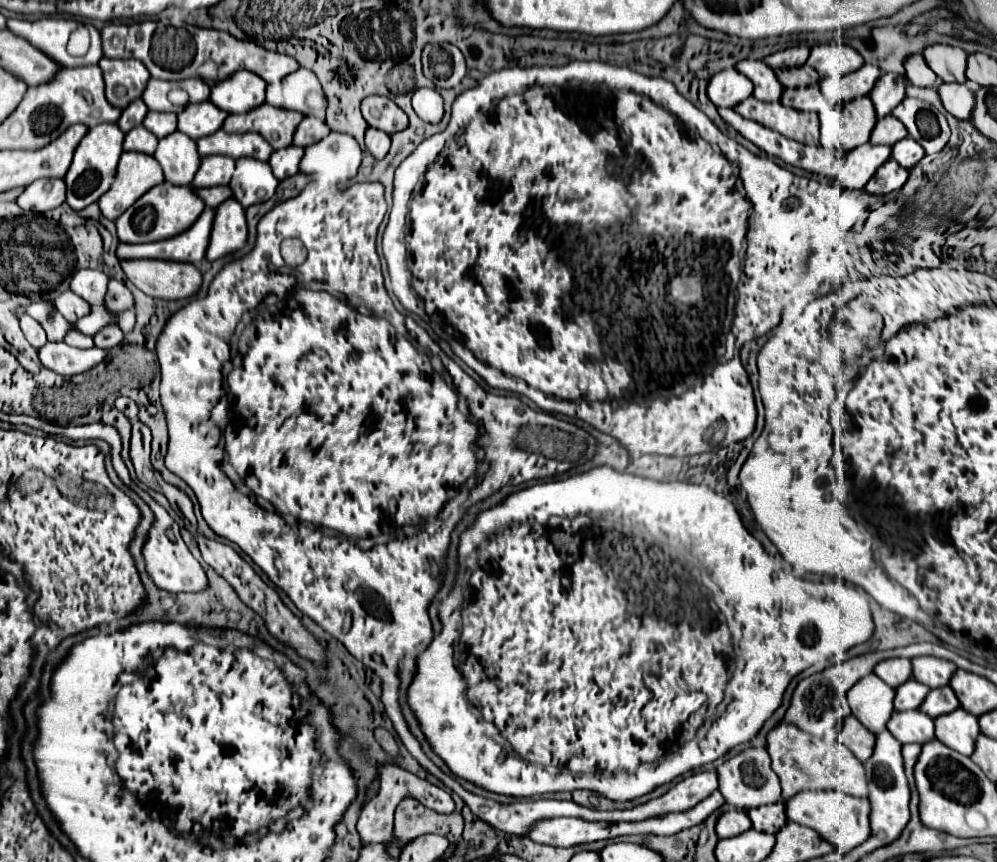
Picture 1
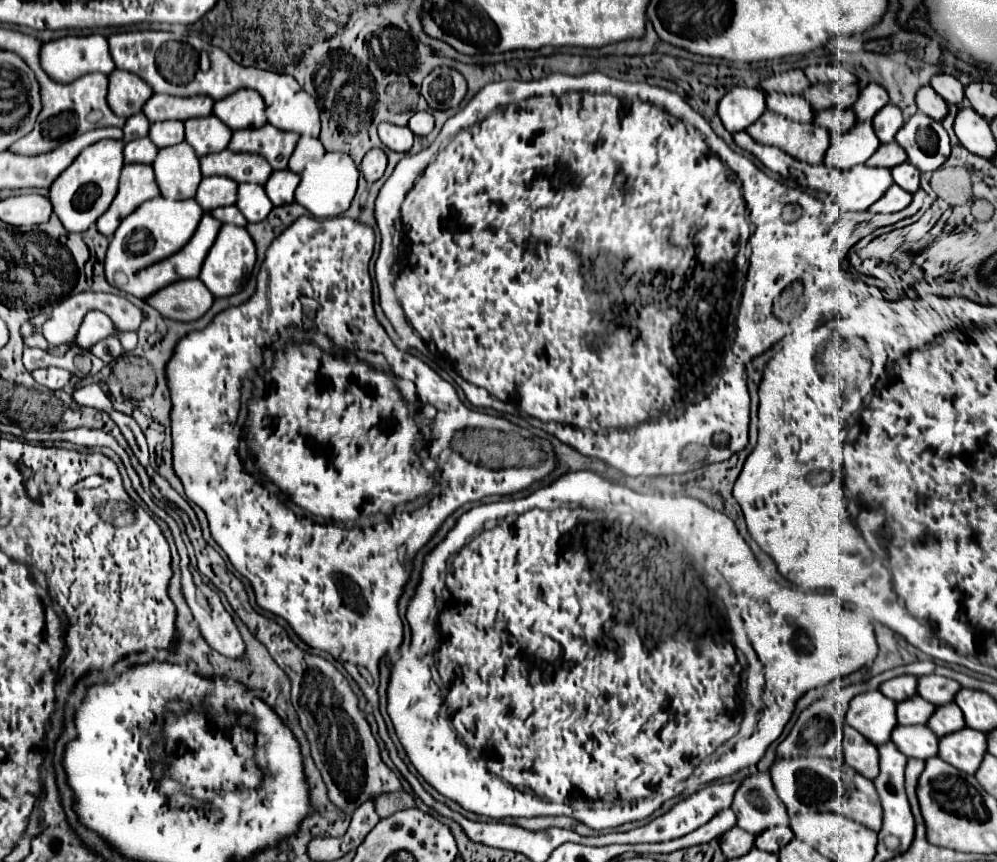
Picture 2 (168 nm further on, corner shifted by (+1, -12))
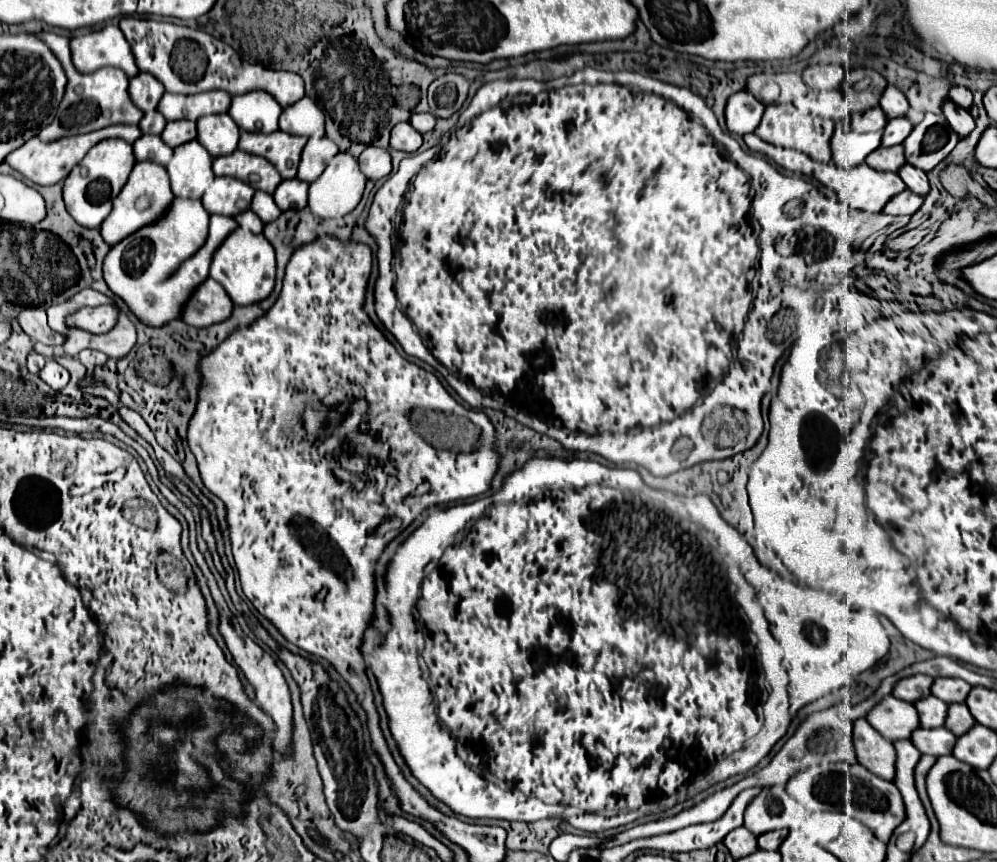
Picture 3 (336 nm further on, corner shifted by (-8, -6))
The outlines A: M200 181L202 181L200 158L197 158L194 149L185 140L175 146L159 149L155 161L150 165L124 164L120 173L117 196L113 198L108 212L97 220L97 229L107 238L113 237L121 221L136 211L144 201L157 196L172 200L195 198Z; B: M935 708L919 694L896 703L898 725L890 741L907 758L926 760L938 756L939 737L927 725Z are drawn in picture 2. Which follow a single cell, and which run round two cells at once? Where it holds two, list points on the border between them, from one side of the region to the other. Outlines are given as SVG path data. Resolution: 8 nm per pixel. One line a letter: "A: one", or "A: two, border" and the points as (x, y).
A: two, border (152, 164), (155, 182), (160, 195)
B: two, border (926, 724), (912, 724), (898, 725)

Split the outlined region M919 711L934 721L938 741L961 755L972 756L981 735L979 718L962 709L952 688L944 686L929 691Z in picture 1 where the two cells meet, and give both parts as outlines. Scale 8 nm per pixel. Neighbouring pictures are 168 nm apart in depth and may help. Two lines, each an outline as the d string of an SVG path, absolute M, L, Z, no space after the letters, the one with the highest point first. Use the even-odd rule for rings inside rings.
M944 686L929 691L919 711L922 711L933 720L936 717L952 713L960 707L960 701L956 698L953 689L949 686Z
M960 707L952 713L933 719L935 737L961 755L972 756L977 737L981 735L978 717Z

